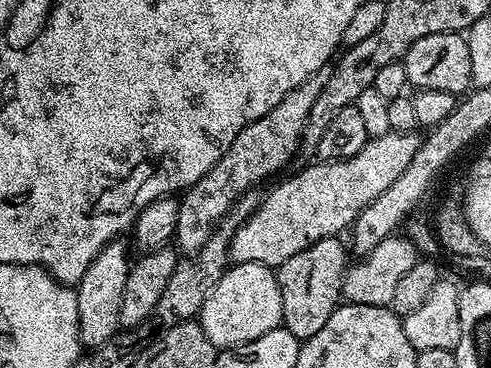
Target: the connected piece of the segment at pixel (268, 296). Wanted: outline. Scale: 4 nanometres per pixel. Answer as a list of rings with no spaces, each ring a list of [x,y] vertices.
[[[257,262],[229,265],[218,284],[214,284],[210,296],[206,296],[206,304],[202,304],[198,315],[202,332],[206,332],[218,348],[241,346],[250,340],[258,340],[258,336],[266,336],[266,332],[281,329],[283,320],[282,292],[273,267]]]

